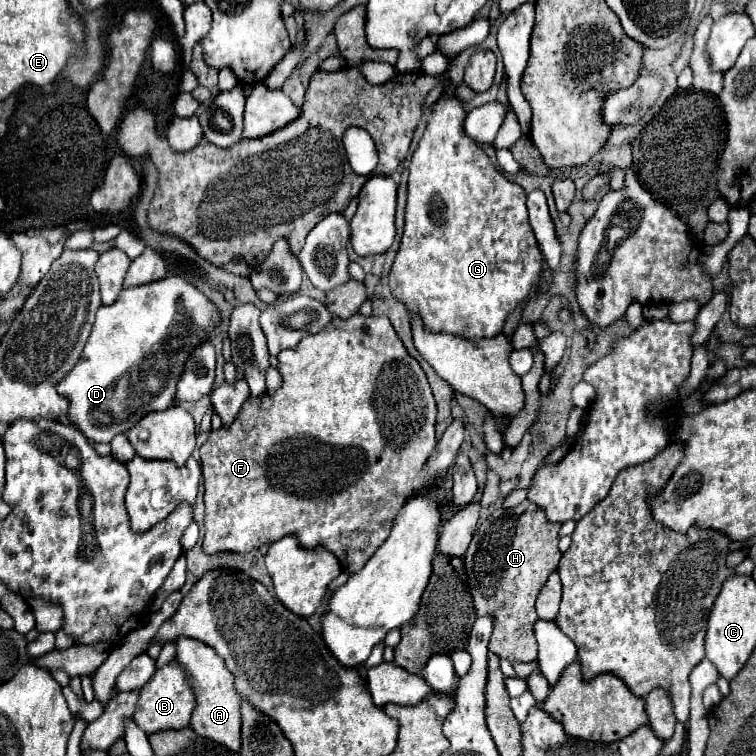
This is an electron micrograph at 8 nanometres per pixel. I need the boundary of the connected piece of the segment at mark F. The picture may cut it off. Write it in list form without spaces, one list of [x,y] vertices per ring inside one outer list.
[[[362,314],[350,316],[348,320],[332,320],[326,328],[322,328],[316,334],[304,336],[296,348],[284,350],[278,354],[278,372],[282,376],[282,386],[262,396],[248,396],[242,404],[242,410],[238,412],[236,420],[226,428],[220,426],[218,430],[212,430],[206,444],[200,448],[200,464],[202,464],[202,478],[204,478],[204,542],[202,550],[208,556],[220,554],[220,552],[232,552],[232,554],[246,554],[254,548],[260,548],[264,544],[272,544],[288,534],[294,534],[298,538],[300,548],[316,548],[322,546],[324,550],[332,552],[342,566],[342,572],[356,574],[368,558],[376,552],[376,548],[388,538],[392,520],[398,514],[398,510],[416,494],[432,488],[439,479],[446,478],[447,470],[443,470],[434,476],[422,478],[424,464],[428,462],[428,456],[432,456],[436,448],[436,402],[430,392],[428,380],[420,364],[406,352],[404,344],[400,344],[400,338],[396,332],[392,332],[392,324],[388,324],[386,316],[370,316],[364,318]]]

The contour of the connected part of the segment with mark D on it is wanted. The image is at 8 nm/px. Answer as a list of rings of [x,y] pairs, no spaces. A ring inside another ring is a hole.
[[[166,276],[164,280],[158,280],[158,282],[150,282],[150,284],[144,284],[144,286],[136,286],[136,288],[126,288],[126,290],[122,290],[114,304],[102,306],[102,308],[98,310],[96,322],[94,322],[94,326],[92,326],[92,332],[90,332],[90,338],[88,338],[88,342],[86,342],[86,346],[84,346],[82,356],[78,358],[76,366],[74,366],[74,368],[64,376],[64,380],[58,384],[58,394],[60,394],[62,398],[66,398],[68,404],[70,404],[70,406],[68,406],[68,420],[86,436],[86,440],[92,440],[92,442],[98,444],[98,442],[110,442],[116,434],[124,434],[124,432],[130,430],[138,420],[142,420],[148,412],[152,412],[152,410],[166,410],[166,408],[172,406],[172,402],[174,402],[176,380],[180,378],[180,372],[184,370],[184,360],[188,358],[190,352],[194,352],[194,348],[196,348],[200,342],[204,342],[204,340],[210,338],[210,334],[214,332],[214,328],[218,326],[218,322],[220,322],[220,318],[218,318],[216,306],[212,306],[210,300],[208,300],[202,292],[198,292],[192,284],[188,284],[188,282],[182,280],[180,276]]]

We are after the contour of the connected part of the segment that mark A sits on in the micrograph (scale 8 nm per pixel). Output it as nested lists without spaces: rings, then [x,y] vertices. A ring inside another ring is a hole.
[[[176,638],[174,640],[178,654],[176,660],[184,666],[190,684],[198,696],[198,704],[194,708],[192,714],[192,722],[190,728],[198,734],[204,736],[212,742],[218,742],[222,746],[226,746],[232,752],[240,752],[240,694],[234,688],[234,676],[228,672],[228,668],[224,666],[224,660],[216,654],[216,650],[204,642],[198,642],[194,638]]]

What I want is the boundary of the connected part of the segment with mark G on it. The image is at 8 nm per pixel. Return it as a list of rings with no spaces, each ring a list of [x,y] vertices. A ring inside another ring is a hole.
[[[444,94],[430,112],[428,118],[428,126],[426,132],[412,156],[412,164],[410,164],[410,178],[408,178],[408,206],[406,206],[406,226],[404,226],[404,236],[402,236],[402,244],[398,250],[398,256],[394,260],[392,272],[390,272],[390,288],[394,292],[394,296],[410,310],[410,312],[420,312],[420,316],[424,316],[424,324],[428,324],[428,328],[436,330],[436,332],[452,332],[452,334],[460,334],[468,340],[472,338],[480,338],[480,336],[496,336],[506,322],[506,316],[524,300],[532,300],[536,296],[538,290],[538,280],[542,274],[542,256],[534,238],[534,232],[528,224],[528,210],[526,210],[526,194],[524,190],[510,182],[508,178],[504,178],[494,164],[490,162],[490,158],[486,156],[486,152],[464,134],[462,128],[464,126],[464,118],[466,118],[466,110],[460,104],[456,94]]]

